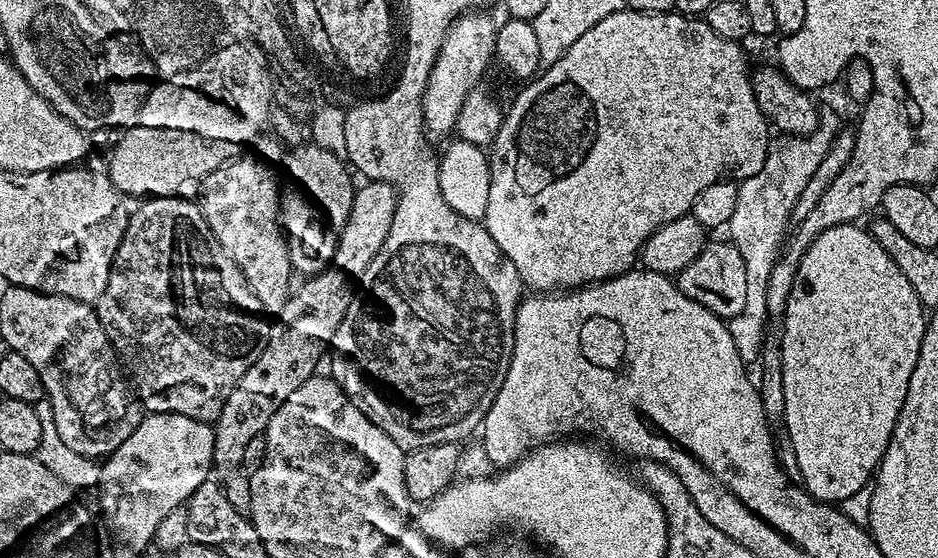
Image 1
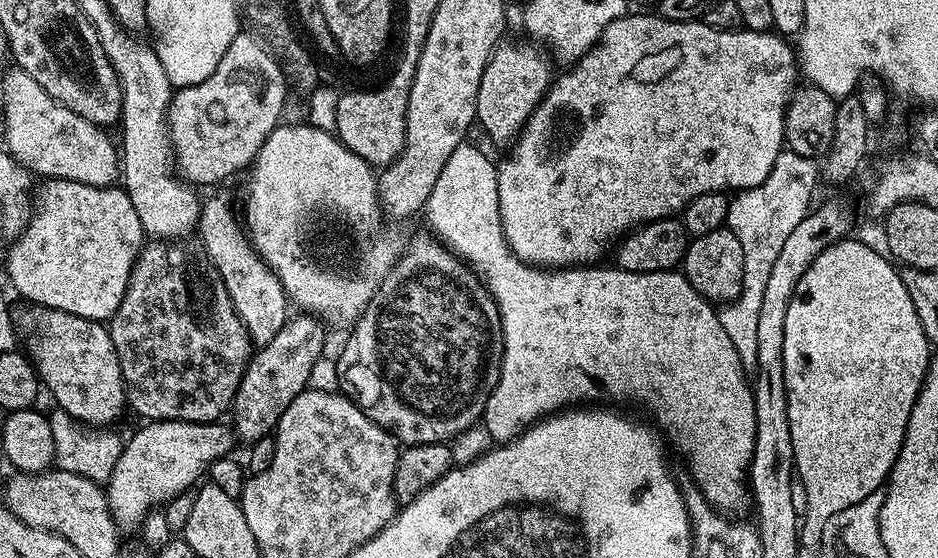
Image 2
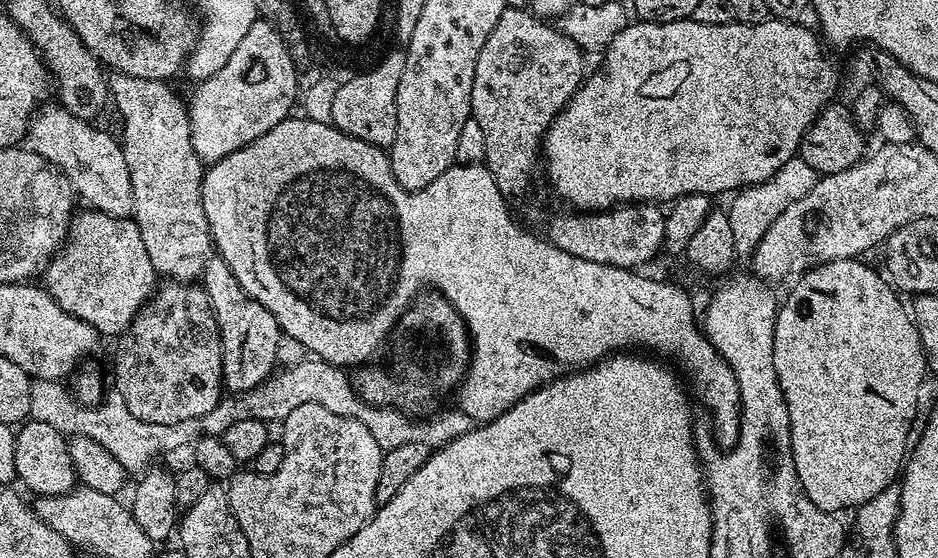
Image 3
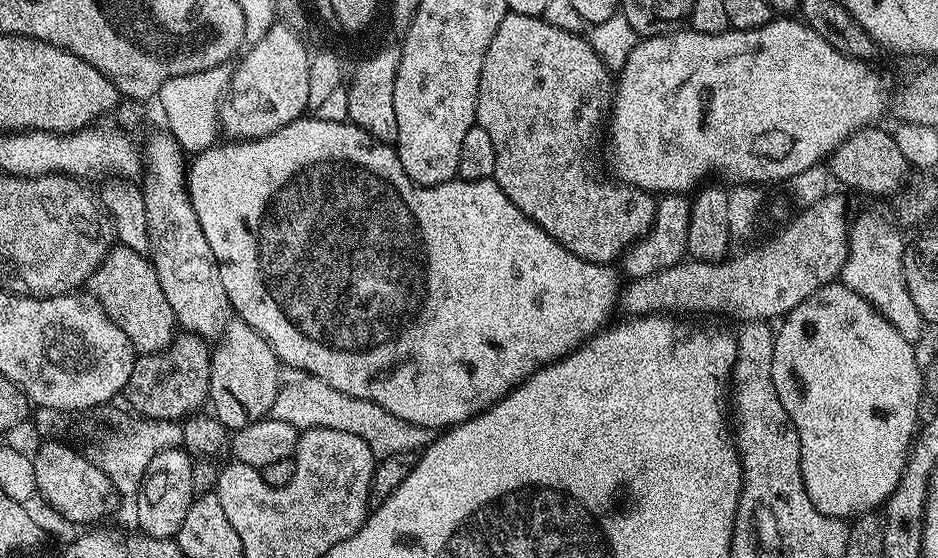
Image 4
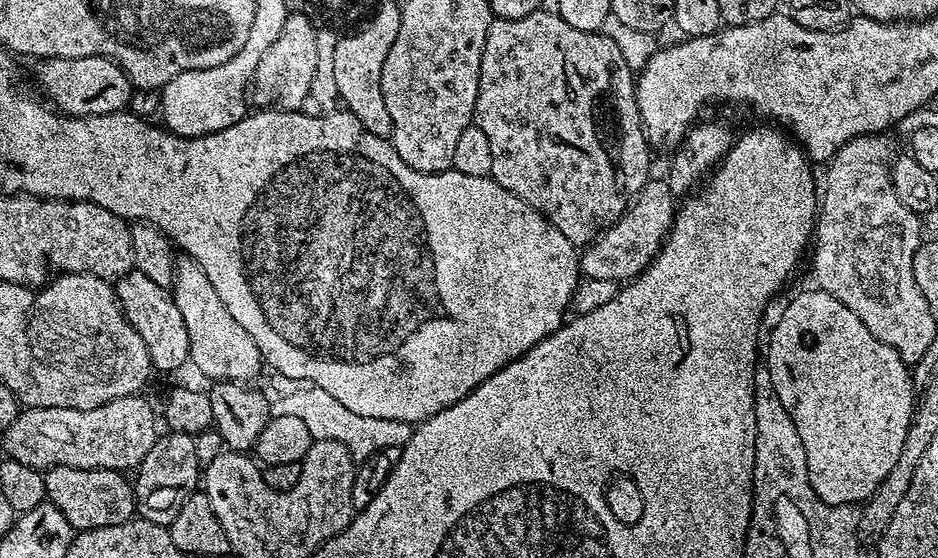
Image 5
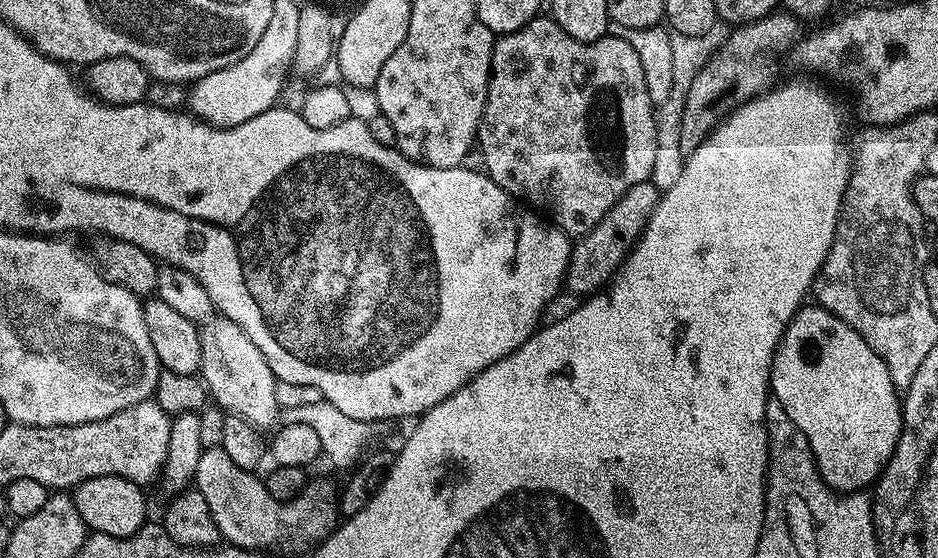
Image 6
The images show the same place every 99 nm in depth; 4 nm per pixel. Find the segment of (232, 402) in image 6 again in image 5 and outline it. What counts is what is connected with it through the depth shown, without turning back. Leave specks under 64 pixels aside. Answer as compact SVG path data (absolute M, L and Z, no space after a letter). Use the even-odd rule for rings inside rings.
M191 258L179 261L176 264L176 279L170 291L179 312L182 313L182 322L186 322L186 334L190 338L188 354L191 367L194 366L202 375L209 376L209 381L212 382L222 380L255 381L252 379L259 374L260 364L262 368L262 357L258 346L254 342L254 338L250 338L250 334L246 334L246 330L242 330L242 326L238 326L238 322L234 322L234 318L230 318L230 310L226 310L222 298L218 298L218 290L214 290L214 286L210 284L210 278L206 278L202 266Z

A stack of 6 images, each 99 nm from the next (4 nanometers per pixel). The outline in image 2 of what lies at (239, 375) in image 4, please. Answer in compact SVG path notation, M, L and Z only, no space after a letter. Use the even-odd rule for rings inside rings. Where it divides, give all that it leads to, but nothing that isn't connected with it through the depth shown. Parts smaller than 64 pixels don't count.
M212 196L209 200L203 201L200 210L200 222L198 225L198 237L204 243L204 252L208 255L207 263L213 264L215 275L220 277L221 282L226 286L226 294L230 294L230 302L234 302L234 310L240 316L244 324L244 329L248 331L248 336L252 339L253 345L263 346L282 330L282 326L290 319L290 301L284 293L284 288L280 284L280 276L269 265L264 263L264 259L256 253L252 247L241 221L238 219L238 212L232 209L232 204L224 196Z

